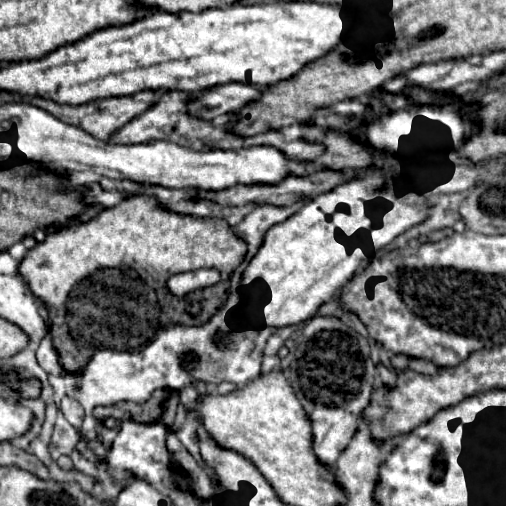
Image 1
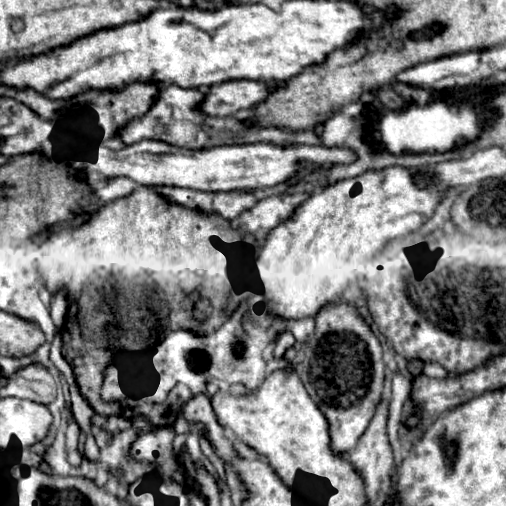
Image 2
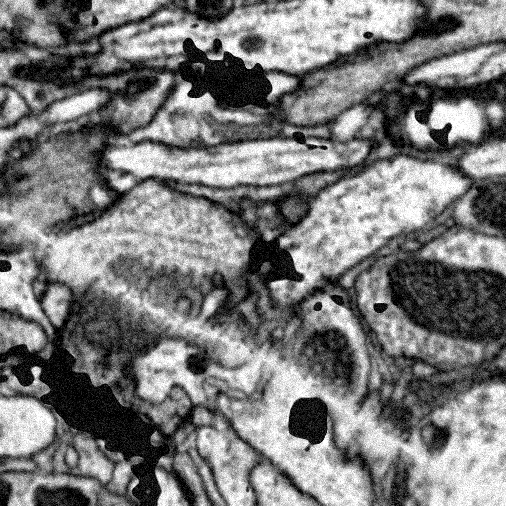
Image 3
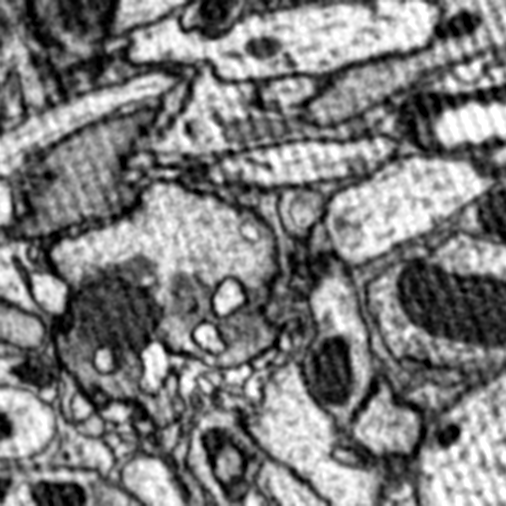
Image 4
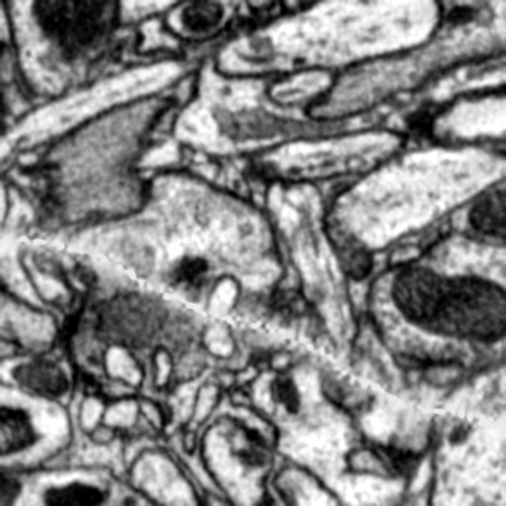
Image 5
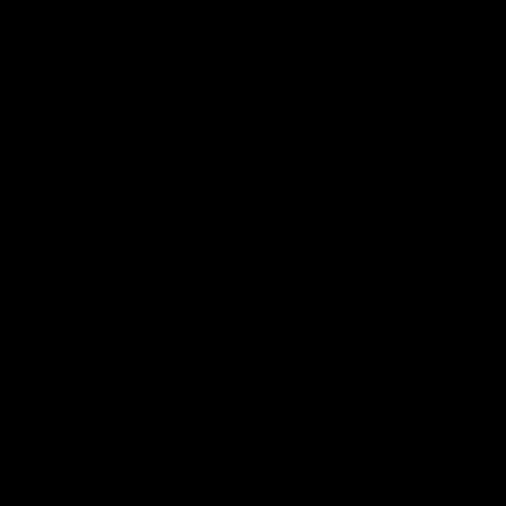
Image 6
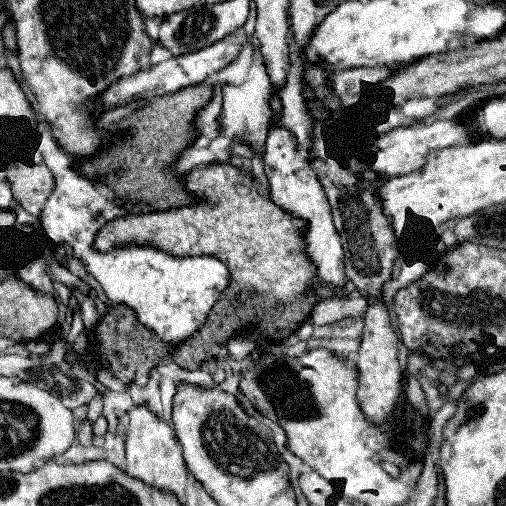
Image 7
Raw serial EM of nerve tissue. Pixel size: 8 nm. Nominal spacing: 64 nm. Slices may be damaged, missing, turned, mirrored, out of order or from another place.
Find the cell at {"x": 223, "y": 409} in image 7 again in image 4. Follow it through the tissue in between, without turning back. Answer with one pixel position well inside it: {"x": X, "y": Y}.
{"x": 228, "y": 462}

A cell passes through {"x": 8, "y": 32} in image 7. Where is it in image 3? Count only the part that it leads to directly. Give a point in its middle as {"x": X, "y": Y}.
{"x": 8, "y": 106}

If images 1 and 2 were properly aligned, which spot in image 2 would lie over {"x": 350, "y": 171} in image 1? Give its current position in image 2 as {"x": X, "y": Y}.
{"x": 341, "y": 171}

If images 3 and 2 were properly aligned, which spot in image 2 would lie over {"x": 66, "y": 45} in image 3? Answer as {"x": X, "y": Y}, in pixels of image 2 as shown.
{"x": 63, "y": 49}

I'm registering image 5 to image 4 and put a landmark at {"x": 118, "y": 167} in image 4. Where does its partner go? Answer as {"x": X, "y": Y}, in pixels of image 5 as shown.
{"x": 110, "y": 164}

